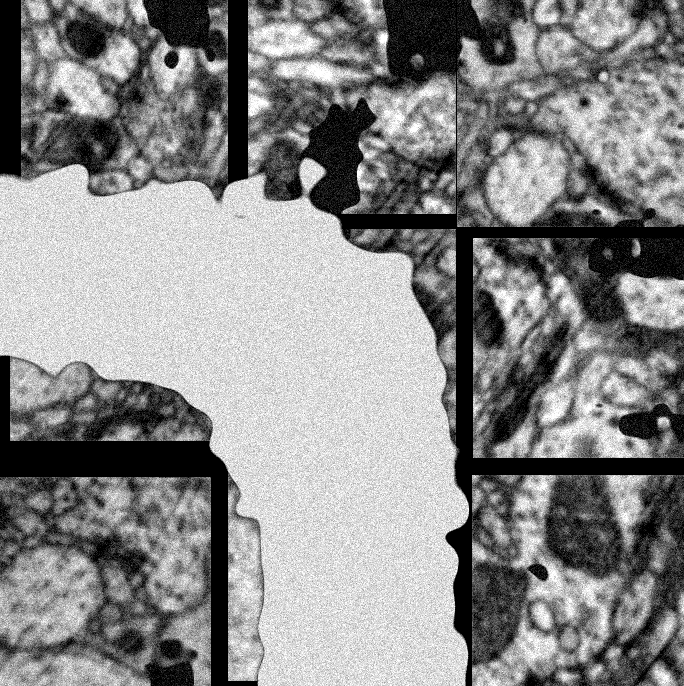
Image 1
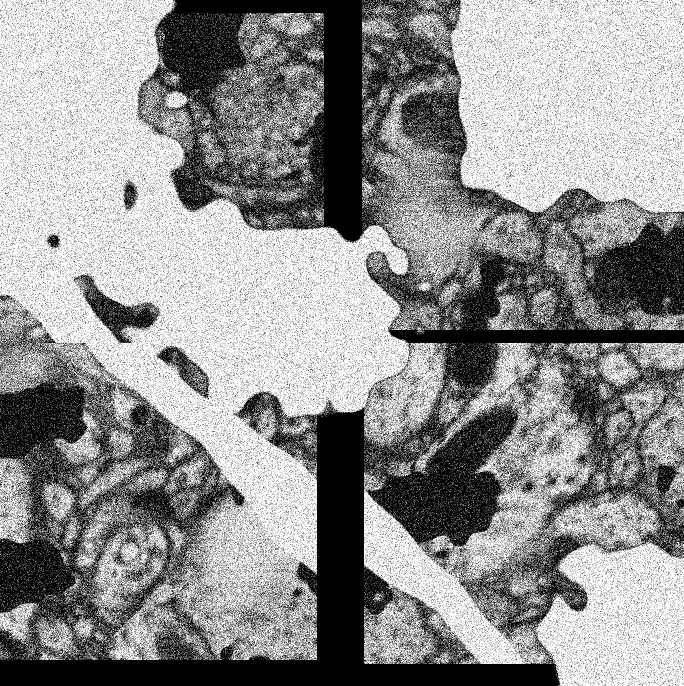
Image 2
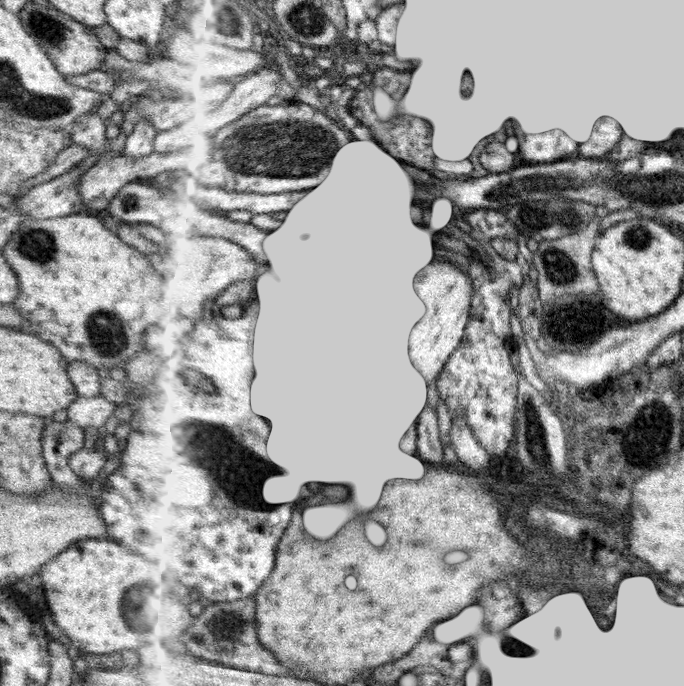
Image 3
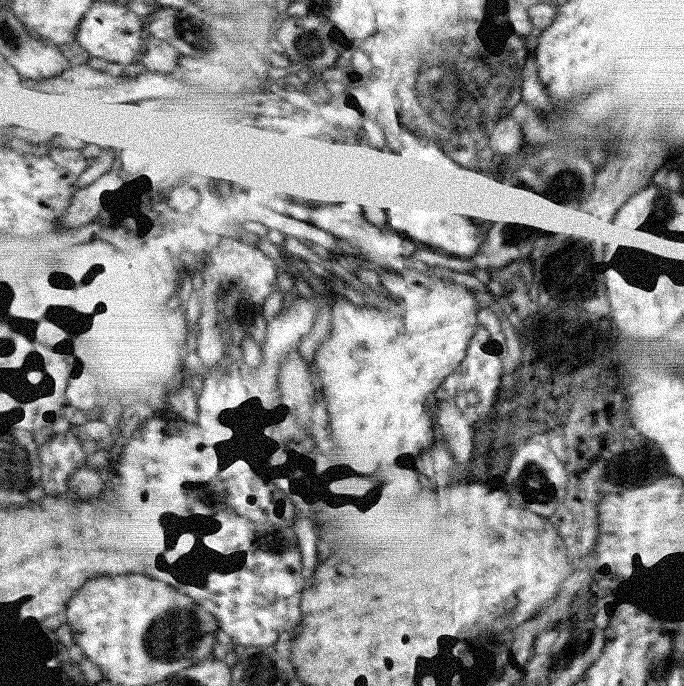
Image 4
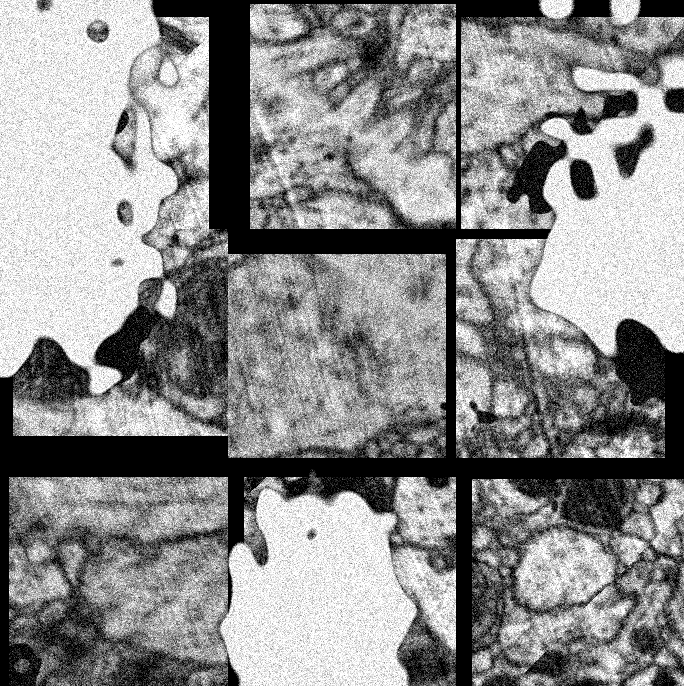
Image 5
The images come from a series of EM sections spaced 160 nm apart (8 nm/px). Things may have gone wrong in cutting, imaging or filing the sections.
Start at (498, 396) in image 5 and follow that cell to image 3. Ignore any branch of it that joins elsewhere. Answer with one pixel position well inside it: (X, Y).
(89, 385)

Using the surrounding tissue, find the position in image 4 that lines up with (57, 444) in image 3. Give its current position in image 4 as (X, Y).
(51, 470)

